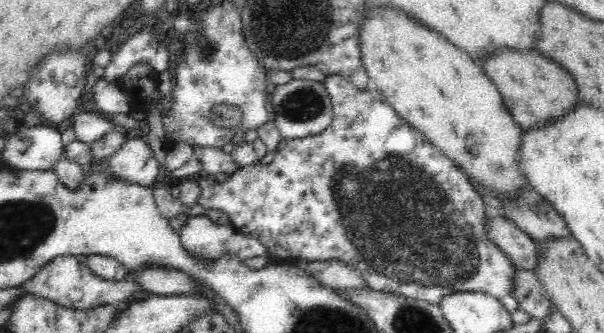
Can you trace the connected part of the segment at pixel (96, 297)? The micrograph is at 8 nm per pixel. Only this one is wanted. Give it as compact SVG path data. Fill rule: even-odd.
M62 255L54 261L50 261L46 267L42 268L30 281L22 285L26 294L38 295L52 302L60 304L62 307L74 309L88 309L88 307L98 307L126 302L131 297L138 295L140 286L132 281L106 281L94 275L94 272L86 264L80 263L75 256Z

